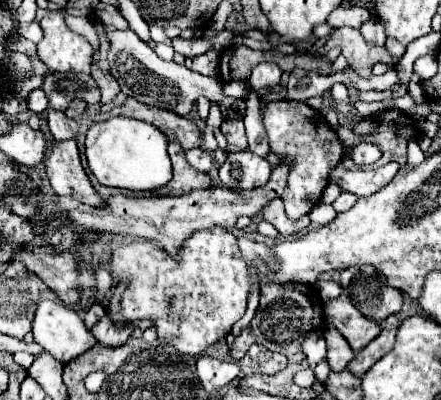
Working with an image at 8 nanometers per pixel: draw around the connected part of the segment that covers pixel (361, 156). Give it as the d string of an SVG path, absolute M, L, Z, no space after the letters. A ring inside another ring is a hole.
M278 100L278 102L270 102L266 108L264 108L264 126L266 126L266 134L268 134L268 142L270 142L270 152L274 152L278 158L280 158L280 164L286 164L288 166L288 182L286 182L286 188L284 188L284 194L280 196L282 202L284 202L284 208L286 208L286 214L288 218L300 218L304 214L308 214L312 210L312 206L316 206L322 198L322 192L324 188L328 186L328 174L330 170L346 156L350 154L350 158L358 164L358 166L368 166L368 164L374 164L376 160L380 160L382 156L382 150L372 144L372 142L358 142L356 146L352 148L346 148L342 144L342 140L338 138L338 134L330 128L330 124L326 122L326 118L312 110L308 104L302 104L302 102L288 102L288 100Z

